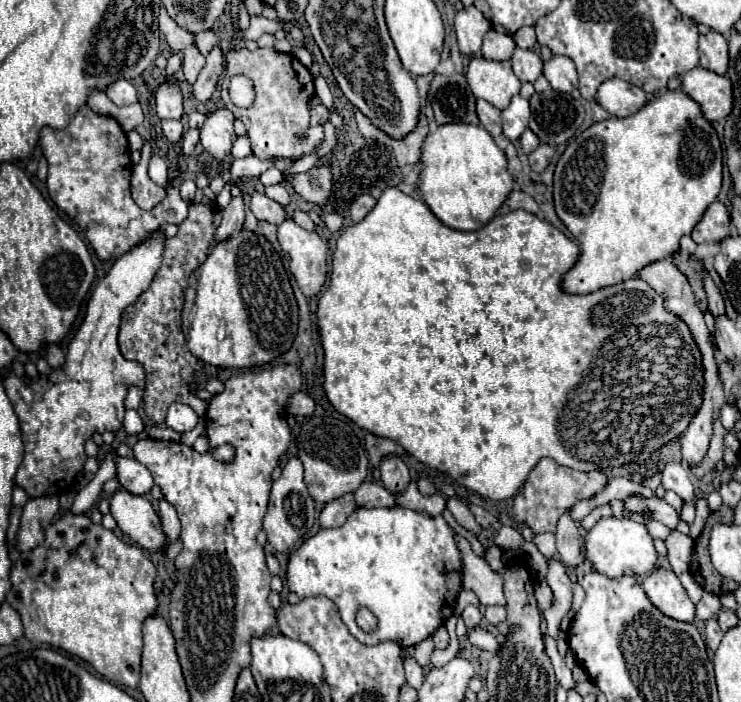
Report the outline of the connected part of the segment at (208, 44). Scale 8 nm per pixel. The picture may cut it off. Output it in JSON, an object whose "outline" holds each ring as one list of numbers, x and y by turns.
{"outline":[[208,30,208,32,198,32,198,34,194,36,194,42,196,42,198,50,206,56,206,54,212,50,212,46,218,42,218,36,216,36,216,32,214,32,214,30]]}

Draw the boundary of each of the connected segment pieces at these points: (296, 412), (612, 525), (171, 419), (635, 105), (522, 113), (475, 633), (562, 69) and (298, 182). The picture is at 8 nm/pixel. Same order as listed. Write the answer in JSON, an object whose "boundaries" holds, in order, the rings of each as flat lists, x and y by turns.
{"boundaries":[[[296,392,288,398,286,410,292,416,308,416,308,414,314,412,314,400,304,392]],[[602,518,586,536,586,556,594,564,594,568,600,574,606,574,610,578,620,578,624,574,628,576,640,576,650,574,656,566,658,552,654,548,654,542,646,530,646,524,634,522,630,518]],[[174,402,170,408,168,408,168,414,166,414,166,426,172,428,174,432,188,432,192,430,194,426,198,424,198,416,196,412,186,406,186,404,178,404]],[[612,78,598,88,598,104,606,108,612,116,626,118,636,114,644,104,648,104,648,96,634,84]],[[516,94,512,98,512,104,506,110,502,110,506,138,518,140,522,136,522,132,528,128,528,120,530,120,530,104,526,98]],[[474,628,472,632,468,632,468,640,472,646,476,648,484,648,492,654,496,654,500,650,500,638,490,634,490,632,484,632,482,628]],[[552,56,552,60,548,60,544,64,544,76,548,78,550,86,556,92,568,92,570,94,572,90,578,88,576,66,566,56]],[[314,166,304,174,284,180,288,180,304,200,314,202,318,206,324,206,328,196,332,194,332,174,326,166]]]}

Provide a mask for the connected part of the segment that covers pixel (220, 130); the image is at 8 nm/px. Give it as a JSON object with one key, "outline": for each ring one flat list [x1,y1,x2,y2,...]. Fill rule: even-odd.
{"outline":[[220,108,212,112,212,116,200,130,200,144,212,158,220,162,224,162,230,156,232,144,236,140,232,122,234,122,232,112,228,108]]}

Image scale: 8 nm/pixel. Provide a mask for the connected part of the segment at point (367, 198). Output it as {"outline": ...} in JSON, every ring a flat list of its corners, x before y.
{"outline":[[362,194,362,196,358,196,357,199,355,198,350,208,350,217,352,222,356,224,356,222,360,222,372,208,374,208,374,204,376,204,376,200,370,196,370,194]]}

